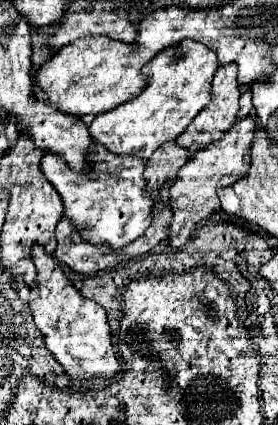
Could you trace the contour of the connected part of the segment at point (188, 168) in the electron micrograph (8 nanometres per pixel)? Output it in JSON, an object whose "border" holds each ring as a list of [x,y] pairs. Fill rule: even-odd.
{"border":[[[244,116],[236,120],[236,124],[224,134],[224,138],[198,150],[194,158],[190,158],[184,164],[182,172],[178,172],[178,180],[170,188],[170,206],[174,212],[174,218],[172,218],[172,230],[170,230],[168,240],[172,248],[184,246],[190,240],[192,232],[202,224],[202,220],[206,220],[218,208],[218,196],[216,196],[218,188],[230,186],[238,182],[240,178],[244,178],[244,174],[248,174],[250,146],[254,140],[254,132],[256,132],[254,116]]]}

